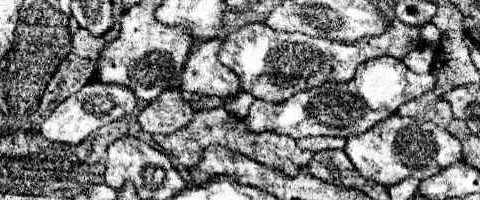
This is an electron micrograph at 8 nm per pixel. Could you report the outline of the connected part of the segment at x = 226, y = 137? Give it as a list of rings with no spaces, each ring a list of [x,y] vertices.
[[[210,109],[210,111],[196,111],[194,113],[194,119],[174,131],[174,133],[166,133],[166,135],[152,135],[152,139],[168,153],[172,155],[178,163],[182,163],[184,167],[192,167],[200,161],[202,157],[202,151],[208,147],[208,145],[224,145],[232,151],[238,151],[254,161],[260,161],[264,163],[266,167],[272,167],[272,169],[278,169],[282,171],[284,175],[296,175],[298,173],[298,167],[302,165],[308,165],[308,161],[312,159],[312,151],[302,151],[298,149],[296,141],[288,135],[278,135],[278,133],[248,133],[246,125],[242,119],[238,119],[236,115],[228,113],[226,109]]]

